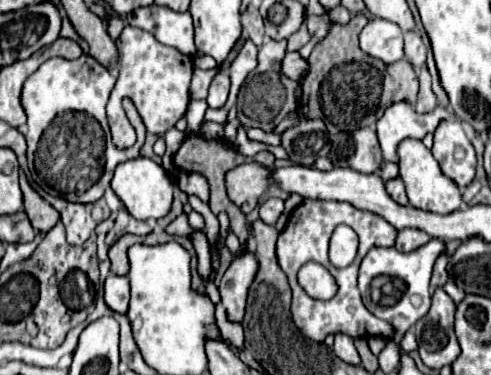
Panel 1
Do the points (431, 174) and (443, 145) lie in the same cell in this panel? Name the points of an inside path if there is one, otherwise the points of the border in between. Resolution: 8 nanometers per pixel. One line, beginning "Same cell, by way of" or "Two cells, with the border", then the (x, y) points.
Two cells, with the border (431, 150), (442, 172), (461, 189)

